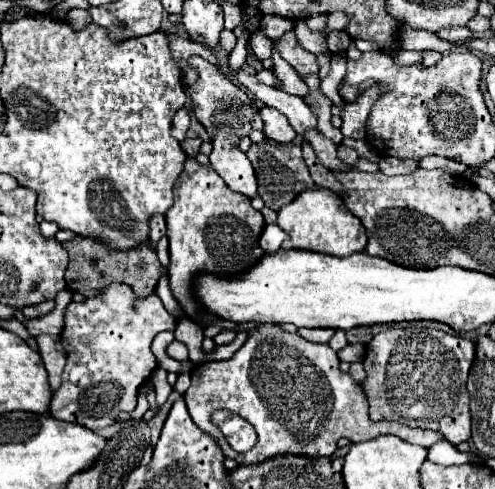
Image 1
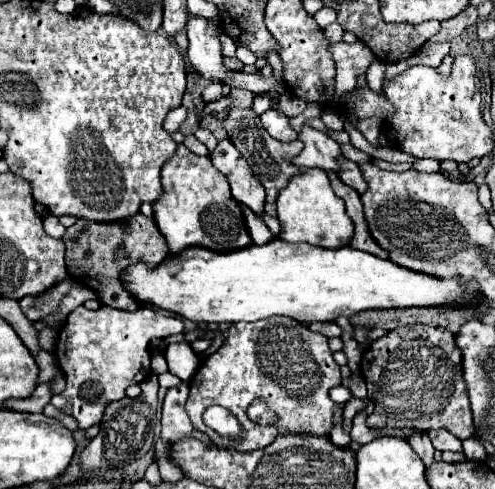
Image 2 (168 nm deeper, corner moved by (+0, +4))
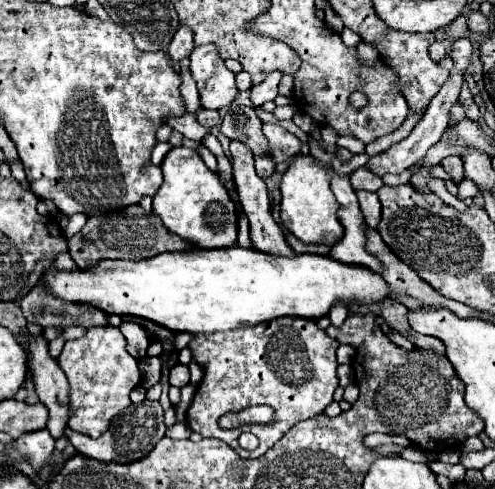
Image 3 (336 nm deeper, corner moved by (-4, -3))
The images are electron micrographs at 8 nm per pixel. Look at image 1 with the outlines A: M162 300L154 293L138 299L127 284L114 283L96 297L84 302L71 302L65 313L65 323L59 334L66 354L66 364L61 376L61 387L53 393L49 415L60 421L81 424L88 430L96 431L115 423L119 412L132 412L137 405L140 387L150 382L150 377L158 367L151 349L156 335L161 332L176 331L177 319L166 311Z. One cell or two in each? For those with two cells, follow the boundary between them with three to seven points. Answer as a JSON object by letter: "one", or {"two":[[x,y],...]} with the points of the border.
{"A":"one"}

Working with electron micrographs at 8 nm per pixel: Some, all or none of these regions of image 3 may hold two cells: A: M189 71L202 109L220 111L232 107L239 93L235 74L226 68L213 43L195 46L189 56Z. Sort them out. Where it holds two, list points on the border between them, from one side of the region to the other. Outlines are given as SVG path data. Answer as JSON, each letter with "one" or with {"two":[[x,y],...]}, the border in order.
{"A":"one"}

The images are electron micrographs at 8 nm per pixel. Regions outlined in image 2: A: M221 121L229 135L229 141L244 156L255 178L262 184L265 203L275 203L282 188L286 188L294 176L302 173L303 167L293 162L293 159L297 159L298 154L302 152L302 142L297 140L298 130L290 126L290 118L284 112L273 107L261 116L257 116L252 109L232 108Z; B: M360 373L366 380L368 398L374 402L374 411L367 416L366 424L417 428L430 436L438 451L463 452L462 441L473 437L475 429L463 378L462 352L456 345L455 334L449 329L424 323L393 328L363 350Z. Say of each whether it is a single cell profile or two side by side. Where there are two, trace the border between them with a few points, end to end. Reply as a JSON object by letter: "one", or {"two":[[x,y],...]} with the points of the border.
{"A":{"two":[[259,116],[261,125],[276,139],[281,141],[296,139]]},"B":{"two":[[424,431],[430,428],[444,428],[461,441]]}}

